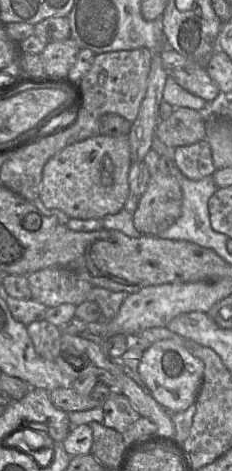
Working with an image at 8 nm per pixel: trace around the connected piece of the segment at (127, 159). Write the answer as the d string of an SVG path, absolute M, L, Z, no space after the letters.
M129 134L121 136L96 135L66 146L44 165L39 198L49 209L59 209L70 219L103 219L124 208L129 195L128 174L131 165Z

